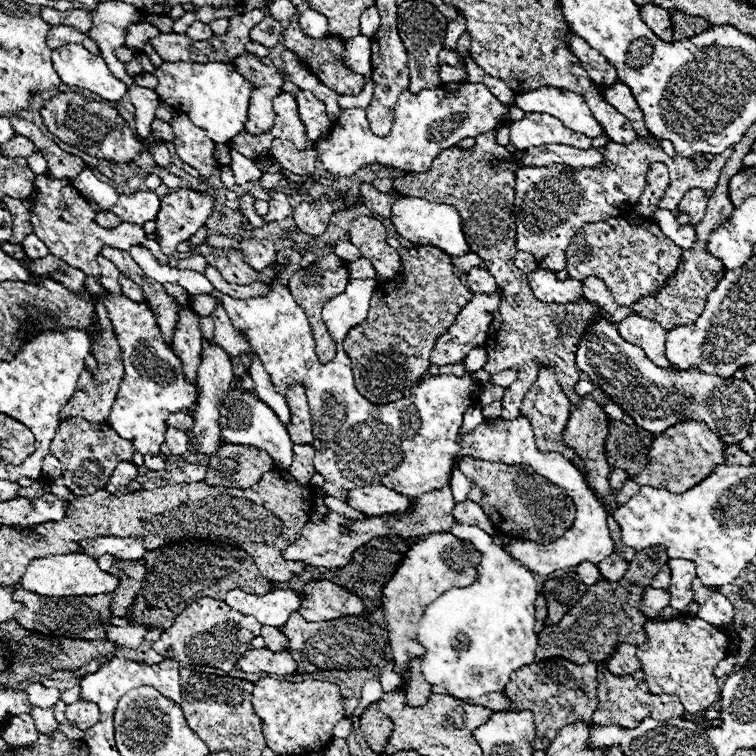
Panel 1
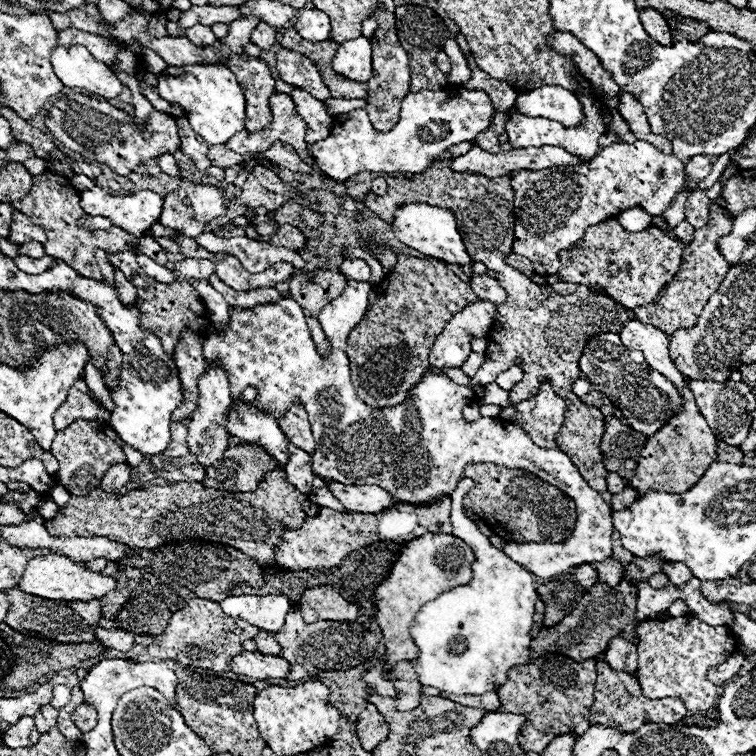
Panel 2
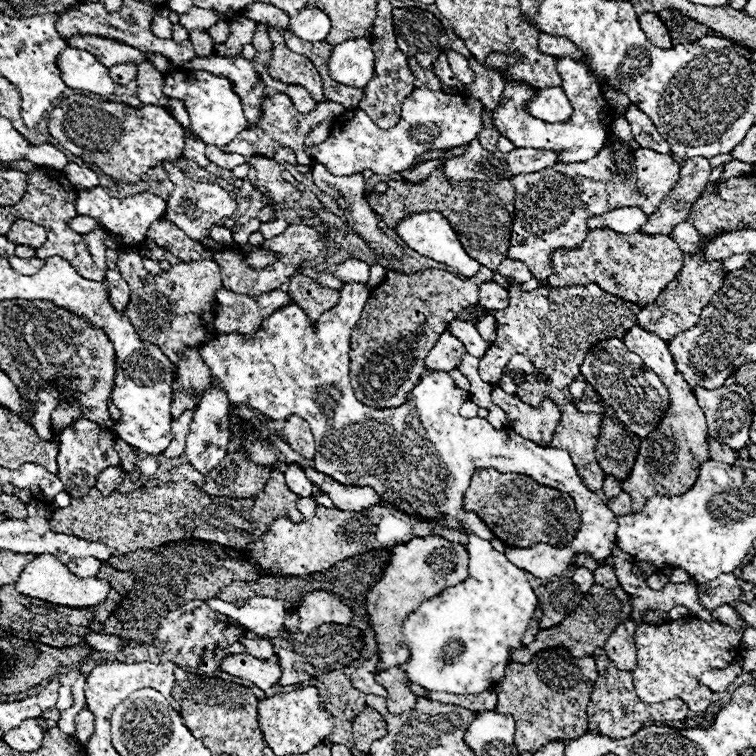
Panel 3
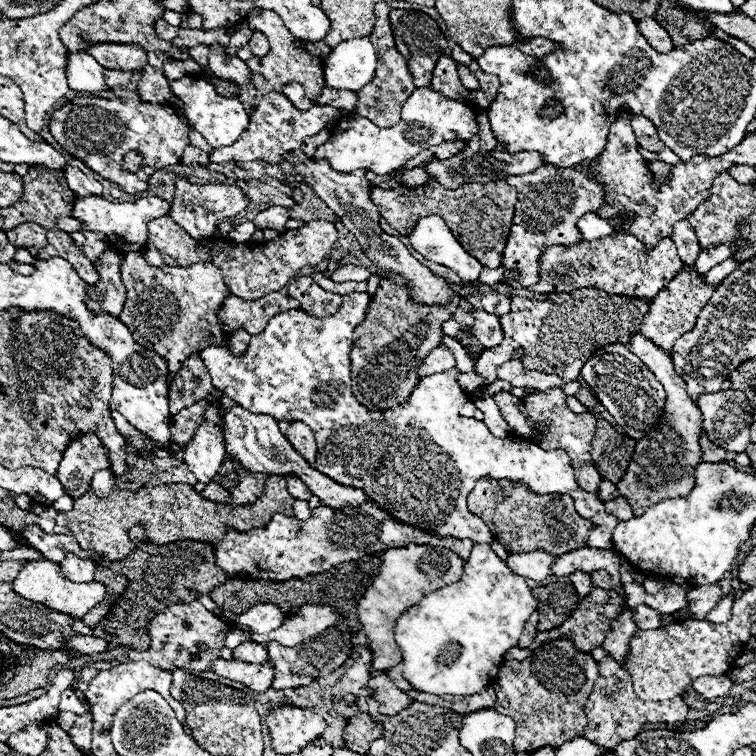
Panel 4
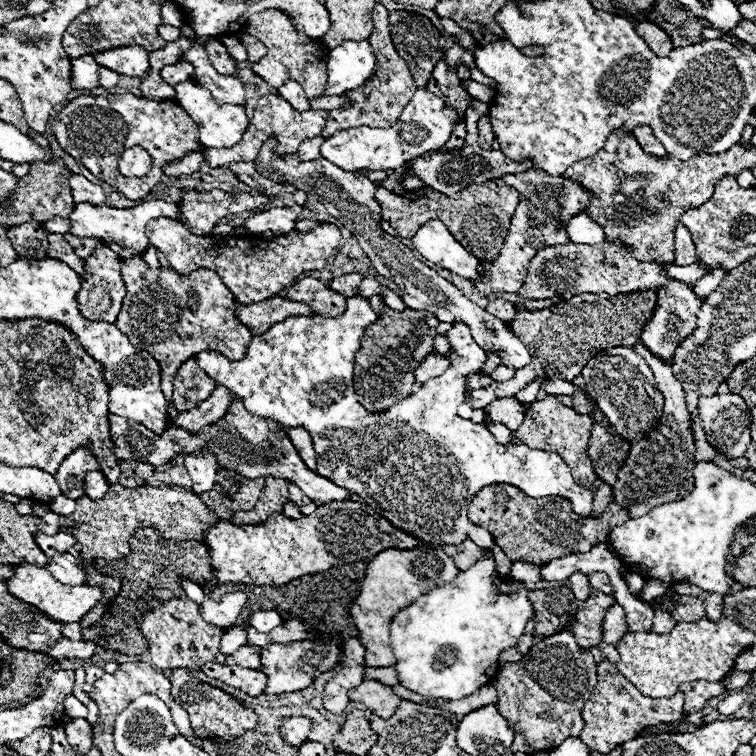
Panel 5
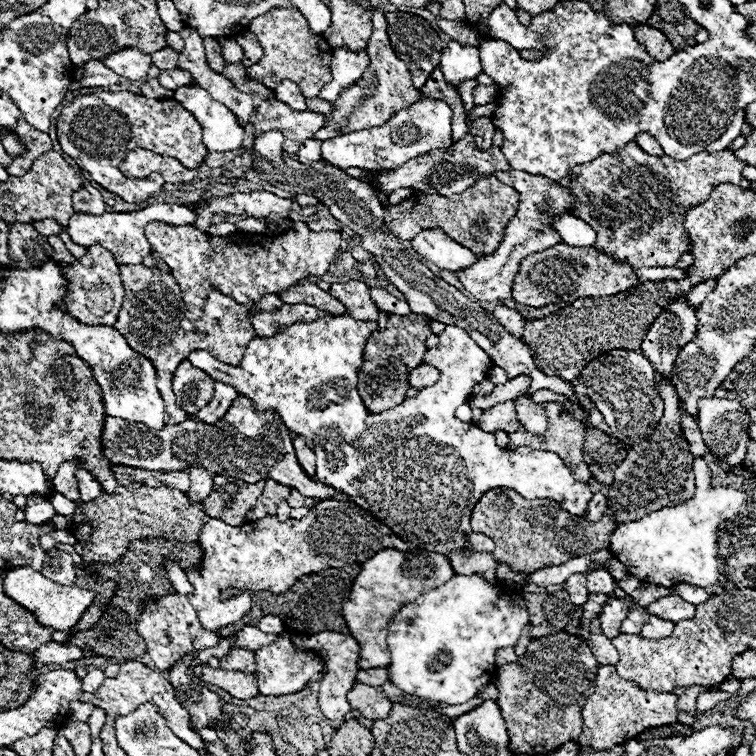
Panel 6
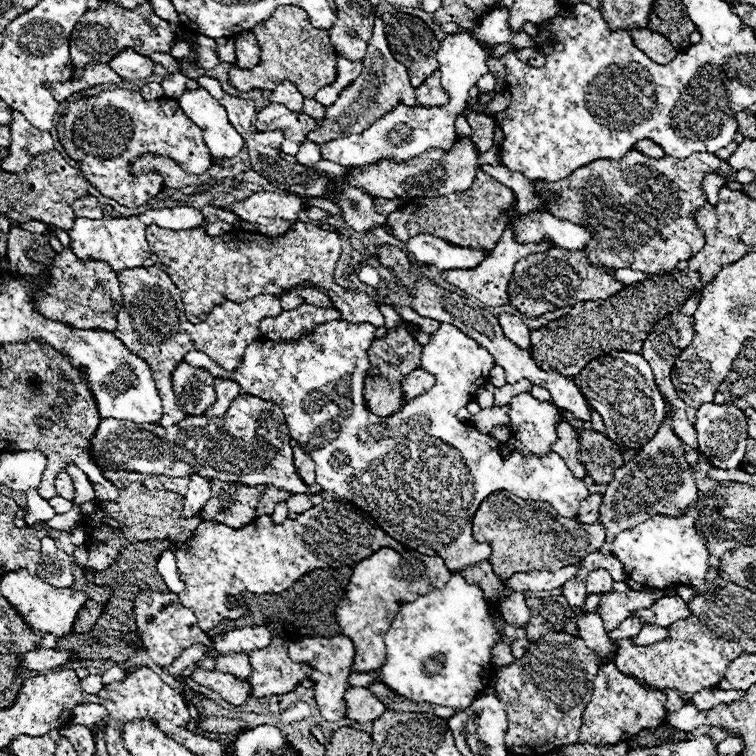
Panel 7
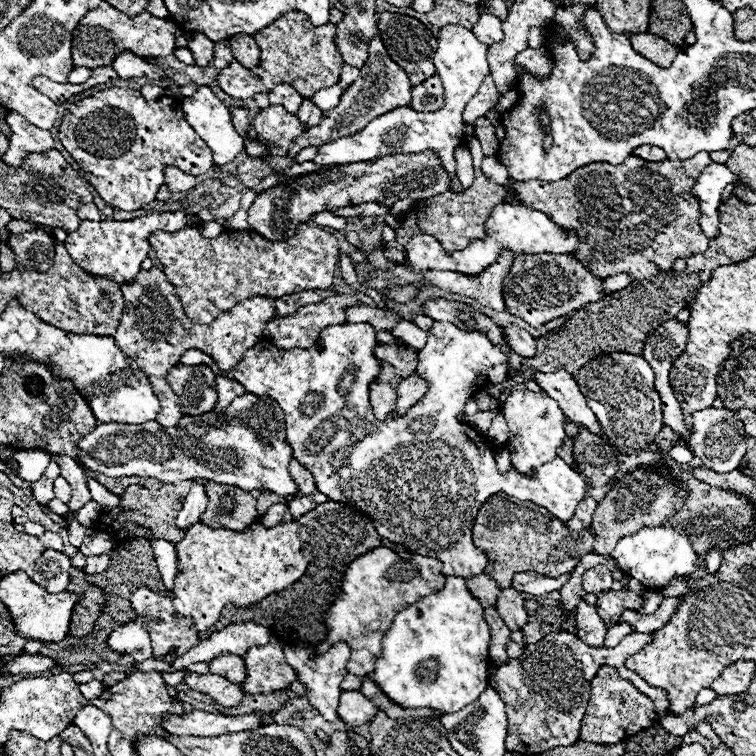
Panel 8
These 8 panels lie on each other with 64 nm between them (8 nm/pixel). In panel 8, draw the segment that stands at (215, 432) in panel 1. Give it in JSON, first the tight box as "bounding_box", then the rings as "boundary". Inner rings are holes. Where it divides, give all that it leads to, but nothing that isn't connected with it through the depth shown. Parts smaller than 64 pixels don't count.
{"bounding_box":[176,480,208,528],"boundary":[[[192,480],[192,488],[190,488],[188,496],[182,500],[182,504],[184,506],[178,512],[176,526],[178,528],[192,528],[196,522],[200,522],[200,516],[204,514],[206,504],[208,504],[202,480]]]}

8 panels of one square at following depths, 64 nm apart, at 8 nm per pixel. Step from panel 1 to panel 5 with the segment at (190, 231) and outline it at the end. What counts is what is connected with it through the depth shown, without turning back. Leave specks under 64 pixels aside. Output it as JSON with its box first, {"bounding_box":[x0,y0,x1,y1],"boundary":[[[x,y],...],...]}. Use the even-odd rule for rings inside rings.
{"bounding_box":[180,190,270,236],"boundary":[[[186,190],[180,202],[180,210],[182,210],[180,222],[192,228],[194,234],[208,236],[212,234],[212,228],[220,218],[240,214],[240,212],[250,212],[250,210],[260,212],[266,202],[270,202],[268,194],[252,196],[240,190],[234,192]]]}

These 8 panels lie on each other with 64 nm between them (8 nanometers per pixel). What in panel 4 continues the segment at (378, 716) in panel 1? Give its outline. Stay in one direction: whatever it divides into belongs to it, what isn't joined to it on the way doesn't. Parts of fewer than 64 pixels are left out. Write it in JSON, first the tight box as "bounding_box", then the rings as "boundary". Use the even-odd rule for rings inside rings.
{"bounding_box":[344,712,382,754],"boundary":[[[358,712],[356,716],[352,716],[344,730],[346,748],[350,748],[352,752],[358,752],[358,754],[366,754],[370,748],[370,742],[378,740],[380,736],[382,736],[382,726],[378,726],[364,712]]]}

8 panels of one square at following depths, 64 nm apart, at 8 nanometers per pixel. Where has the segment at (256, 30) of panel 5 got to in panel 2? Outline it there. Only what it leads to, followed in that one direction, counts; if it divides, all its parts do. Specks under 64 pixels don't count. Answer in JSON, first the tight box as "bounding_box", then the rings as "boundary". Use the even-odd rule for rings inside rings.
{"bounding_box":[276,48,330,102],"boundary":[[[280,48],[276,52],[276,74],[282,82],[288,82],[292,86],[312,92],[316,100],[324,102],[330,98],[330,92],[324,86],[320,72],[316,72],[316,66],[312,64],[312,60],[308,60],[298,52]]]}

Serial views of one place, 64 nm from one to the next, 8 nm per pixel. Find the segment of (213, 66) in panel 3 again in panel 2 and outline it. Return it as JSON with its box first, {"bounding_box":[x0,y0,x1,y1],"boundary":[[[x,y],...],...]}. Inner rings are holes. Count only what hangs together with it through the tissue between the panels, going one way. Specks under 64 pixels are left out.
{"bounding_box":[214,54,274,132],"boundary":[[[236,54],[226,60],[214,62],[216,66],[226,66],[232,70],[240,86],[244,88],[246,98],[246,130],[258,132],[272,121],[268,98],[274,94],[274,78],[266,64],[256,64],[250,56]]]}

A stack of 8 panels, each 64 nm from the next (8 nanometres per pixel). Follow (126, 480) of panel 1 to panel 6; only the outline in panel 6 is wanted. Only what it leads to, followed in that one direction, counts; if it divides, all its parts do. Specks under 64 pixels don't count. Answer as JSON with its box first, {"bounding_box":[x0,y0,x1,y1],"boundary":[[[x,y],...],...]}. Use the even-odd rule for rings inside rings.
{"bounding_box":[76,468,100,502],"boundary":[[[78,468],[76,470],[76,480],[78,480],[78,490],[80,490],[80,502],[88,502],[94,500],[96,496],[100,496],[100,484],[96,482],[96,478],[88,472]]]}

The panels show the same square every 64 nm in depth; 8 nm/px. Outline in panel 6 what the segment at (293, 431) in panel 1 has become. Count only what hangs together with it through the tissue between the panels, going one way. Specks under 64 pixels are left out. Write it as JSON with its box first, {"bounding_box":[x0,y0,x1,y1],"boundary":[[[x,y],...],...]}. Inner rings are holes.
{"bounding_box":[292,434,316,478],"boundary":[[[294,434],[294,438],[292,438],[294,442],[294,452],[296,452],[296,458],[298,458],[298,464],[302,466],[302,470],[310,476],[310,478],[314,478],[316,476],[316,462],[314,462],[314,454],[312,454],[312,450],[306,446],[306,440],[302,438],[302,436],[296,436]]]}

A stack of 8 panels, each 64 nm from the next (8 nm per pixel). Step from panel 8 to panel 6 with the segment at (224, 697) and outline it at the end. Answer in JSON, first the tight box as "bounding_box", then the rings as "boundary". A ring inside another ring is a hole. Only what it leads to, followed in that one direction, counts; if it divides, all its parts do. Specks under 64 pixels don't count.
{"bounding_box":[194,664,258,700],"boundary":[[[204,664],[204,666],[194,668],[194,676],[222,688],[224,692],[228,692],[232,698],[238,698],[238,700],[250,700],[258,694],[258,684],[252,674],[210,668]]]}

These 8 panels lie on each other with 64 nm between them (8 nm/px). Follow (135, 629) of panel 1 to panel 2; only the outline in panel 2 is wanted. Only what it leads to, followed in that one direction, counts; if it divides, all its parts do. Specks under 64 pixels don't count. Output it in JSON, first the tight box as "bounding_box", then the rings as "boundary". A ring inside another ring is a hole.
{"bounding_box":[94,628,136,652],"boundary":[[[98,628],[94,632],[94,636],[96,636],[96,642],[100,642],[104,648],[120,650],[120,652],[126,652],[136,644],[136,634],[130,634],[130,632],[124,632],[124,630],[116,630],[116,628],[112,628],[112,630]]]}

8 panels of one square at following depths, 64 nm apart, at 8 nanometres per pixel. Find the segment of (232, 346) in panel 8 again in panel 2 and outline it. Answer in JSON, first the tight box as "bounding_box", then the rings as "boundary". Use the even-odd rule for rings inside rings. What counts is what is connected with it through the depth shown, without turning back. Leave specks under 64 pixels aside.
{"bounding_box":[108,250,216,356],"boundary":[[[124,250],[124,252],[116,252],[116,254],[108,254],[108,260],[112,262],[112,266],[116,266],[132,284],[134,288],[138,290],[138,302],[134,302],[134,306],[138,308],[140,312],[140,326],[144,330],[148,330],[150,334],[154,334],[166,354],[174,356],[174,348],[182,336],[182,332],[188,328],[200,336],[204,336],[208,332],[208,326],[210,326],[210,316],[208,316],[208,310],[206,310],[206,304],[202,300],[202,296],[198,296],[198,292],[194,290],[192,282],[196,280],[206,280],[210,282],[210,276],[216,274],[216,264],[212,260],[206,260],[206,258],[186,258],[182,262],[176,264],[176,282],[172,284],[164,284],[164,282],[158,282],[158,280],[152,280],[136,262],[136,252],[134,250]]]}

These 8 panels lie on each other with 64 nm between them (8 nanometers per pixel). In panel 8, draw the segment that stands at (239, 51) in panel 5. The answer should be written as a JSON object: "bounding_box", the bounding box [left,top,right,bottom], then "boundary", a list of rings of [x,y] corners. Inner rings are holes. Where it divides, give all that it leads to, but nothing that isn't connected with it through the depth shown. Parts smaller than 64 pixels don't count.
{"bounding_box":[210,40,234,70],"boundary":[[[228,40],[216,42],[216,44],[214,44],[214,58],[212,58],[210,66],[222,70],[222,68],[226,68],[230,62],[234,62],[234,56],[232,56],[232,48],[230,48]]]}

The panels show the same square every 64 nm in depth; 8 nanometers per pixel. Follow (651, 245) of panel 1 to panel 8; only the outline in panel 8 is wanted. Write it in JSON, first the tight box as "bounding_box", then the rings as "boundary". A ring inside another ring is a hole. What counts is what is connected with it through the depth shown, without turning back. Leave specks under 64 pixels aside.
{"bounding_box":[502,254,602,328],"boundary":[[[570,254],[564,256],[518,256],[510,272],[502,282],[502,298],[506,310],[524,320],[526,324],[540,328],[546,322],[560,318],[568,312],[582,308],[584,304],[598,302],[602,298],[602,280],[596,280],[578,260]]]}

